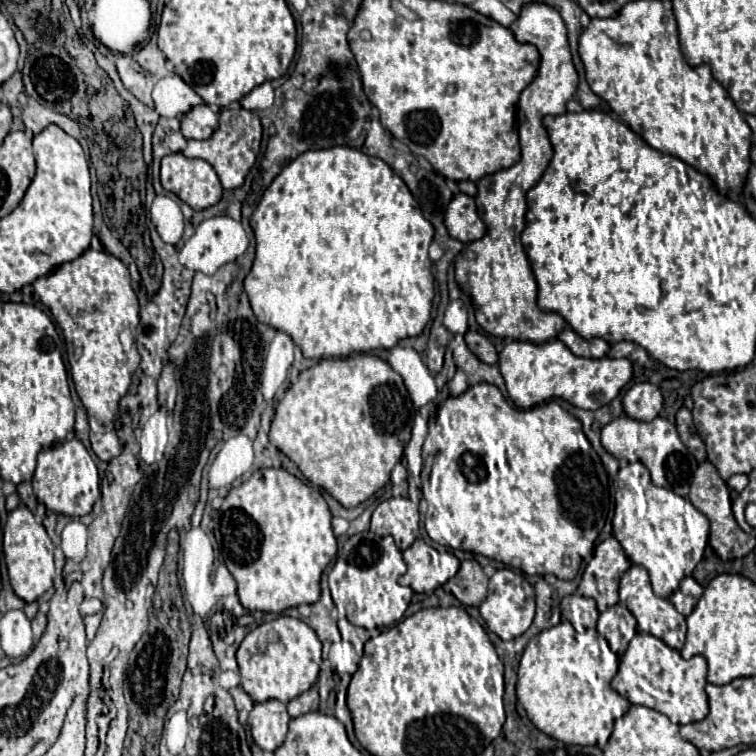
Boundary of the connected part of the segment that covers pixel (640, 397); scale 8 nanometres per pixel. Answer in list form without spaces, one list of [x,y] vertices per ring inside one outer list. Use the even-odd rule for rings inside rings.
[[[637,383],[623,395],[623,411],[637,421],[653,421],[663,409],[661,391],[651,383]]]

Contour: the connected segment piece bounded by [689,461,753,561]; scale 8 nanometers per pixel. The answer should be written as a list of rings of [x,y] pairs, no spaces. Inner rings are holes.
[[[709,461],[701,463],[697,467],[697,471],[693,475],[691,491],[689,491],[689,501],[709,519],[709,523],[711,523],[709,545],[715,549],[715,553],[719,555],[719,559],[723,559],[723,561],[739,559],[739,557],[745,557],[753,549],[753,543],[751,543],[749,535],[743,533],[743,539],[739,539],[741,537],[741,527],[735,523],[735,517],[733,517],[733,511],[731,511],[731,493],[729,493],[729,487],[719,477],[717,469]]]

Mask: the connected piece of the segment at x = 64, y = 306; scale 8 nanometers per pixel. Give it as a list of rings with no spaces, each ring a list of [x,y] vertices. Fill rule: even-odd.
[[[87,249],[79,259],[39,277],[33,287],[41,303],[51,309],[55,321],[63,329],[71,377],[89,417],[91,449],[99,459],[111,461],[121,453],[121,443],[113,425],[115,411],[139,365],[137,349],[125,353],[119,341],[123,329],[135,331],[139,323],[139,303],[131,287],[129,271],[117,257]]]

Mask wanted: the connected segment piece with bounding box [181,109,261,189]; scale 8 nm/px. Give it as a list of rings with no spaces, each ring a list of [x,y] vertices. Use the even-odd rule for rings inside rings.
[[[223,109],[219,113],[219,127],[213,131],[213,135],[203,141],[195,141],[195,139],[187,141],[187,147],[181,153],[189,159],[207,161],[217,171],[217,177],[219,177],[223,189],[235,189],[235,187],[243,185],[245,175],[253,167],[257,153],[259,153],[259,145],[261,145],[259,117],[247,109]]]

